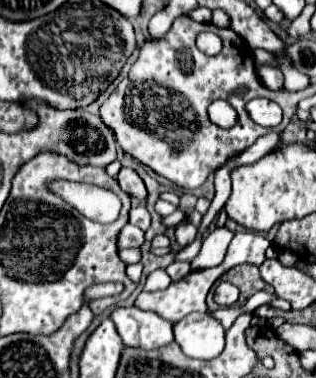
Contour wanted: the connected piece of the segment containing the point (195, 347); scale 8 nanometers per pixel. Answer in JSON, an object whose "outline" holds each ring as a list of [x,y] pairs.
{"outline":[[[189,313],[175,323],[175,341],[187,357],[213,359],[223,351],[225,329],[209,313]]]}

